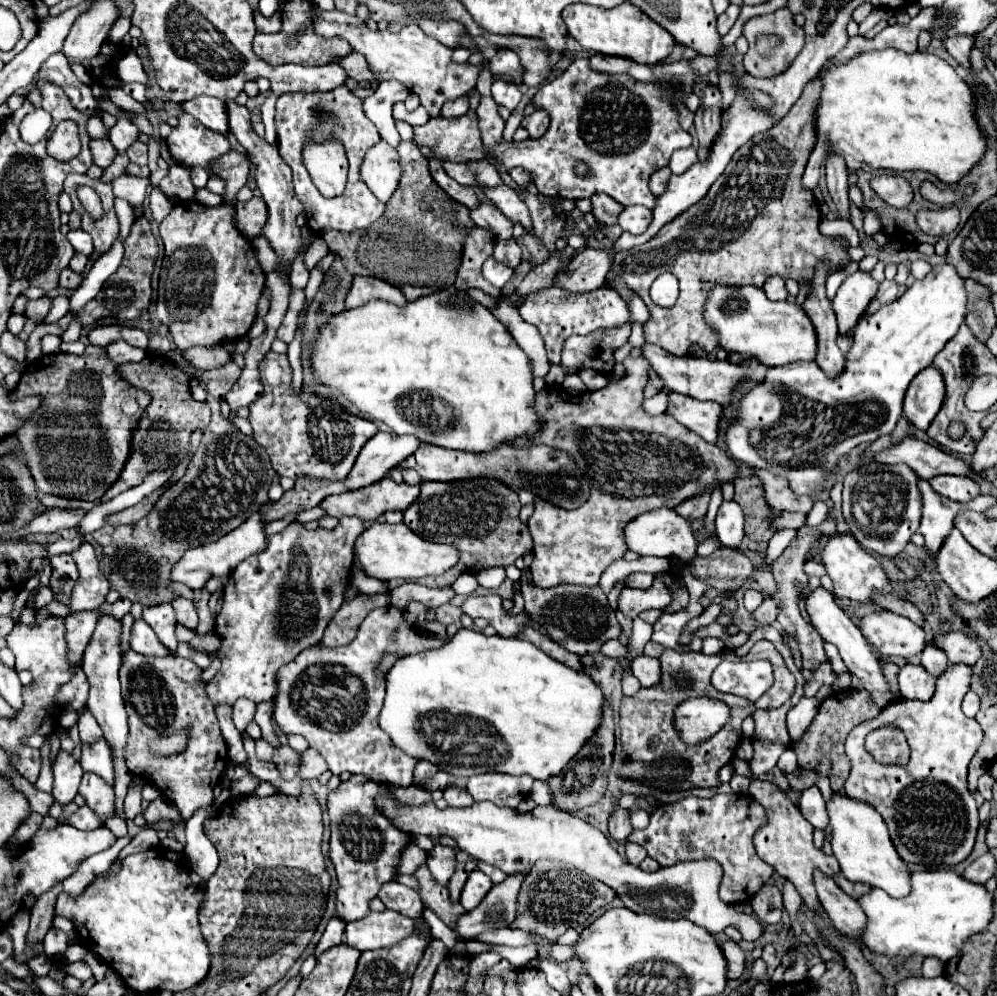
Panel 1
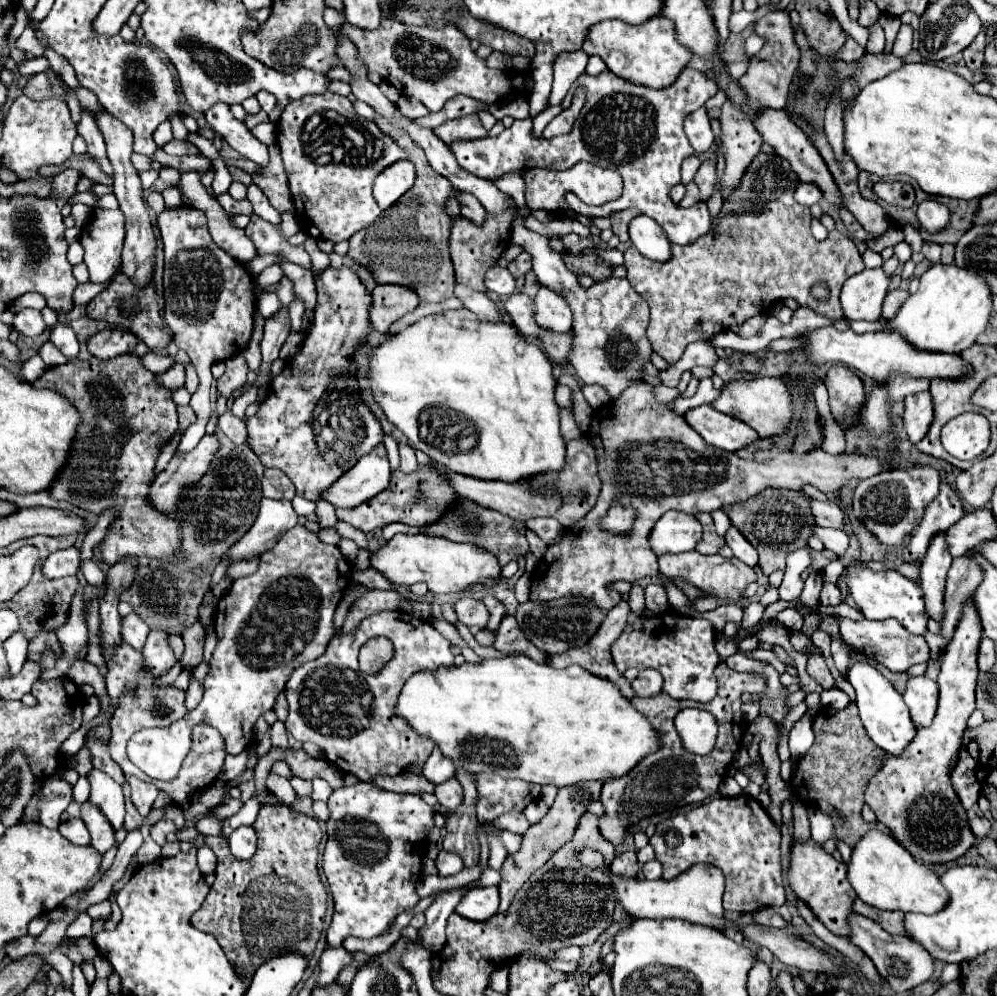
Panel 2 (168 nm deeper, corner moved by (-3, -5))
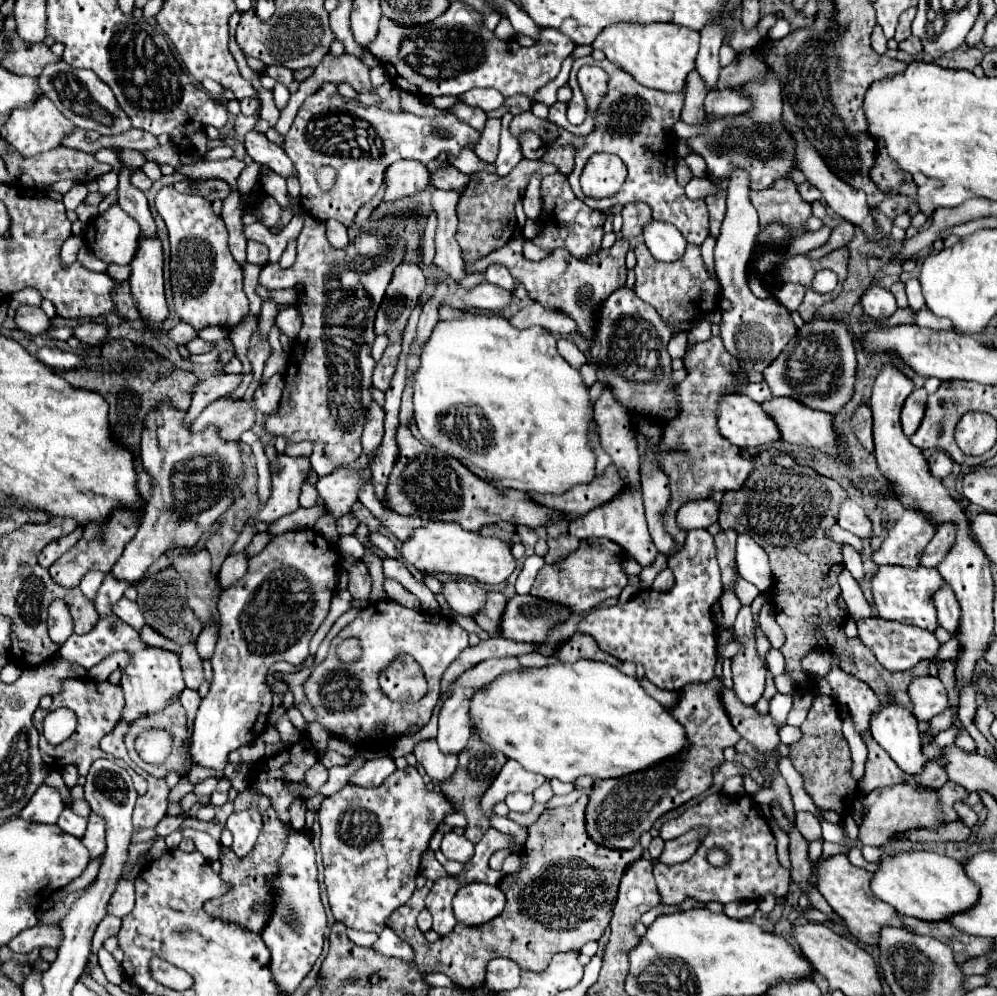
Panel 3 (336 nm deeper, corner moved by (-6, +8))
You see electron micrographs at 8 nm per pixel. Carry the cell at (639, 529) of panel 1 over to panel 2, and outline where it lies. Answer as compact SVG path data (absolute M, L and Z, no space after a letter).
M667 511L653 527L649 541L657 555L693 551L701 541L701 523L683 511Z

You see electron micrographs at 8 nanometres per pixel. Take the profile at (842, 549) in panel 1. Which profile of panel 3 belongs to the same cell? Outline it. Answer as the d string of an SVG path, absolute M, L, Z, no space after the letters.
M890 564L878 566L872 576L872 594L878 616L934 632L938 620L936 620L936 608L932 604L932 594L942 584L944 580L936 568L926 568L926 566L908 568L908 566L890 566Z

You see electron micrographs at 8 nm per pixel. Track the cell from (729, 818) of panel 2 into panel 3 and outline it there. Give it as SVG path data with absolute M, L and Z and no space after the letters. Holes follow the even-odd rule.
M722 792L708 794L700 804L694 804L682 816L668 820L660 826L660 838L670 840L686 834L688 830L708 828L708 834L696 848L694 856L682 864L666 866L654 864L654 878L662 896L662 902L674 906L684 898L696 898L700 902L736 902L748 900L756 902L766 894L774 894L778 900L788 894L790 886L790 872L778 862L776 858L776 840L772 836L768 820L758 812L760 806L754 802L752 796L744 794L738 798L726 796ZM712 848L720 848L728 854L728 862L720 868L708 862L708 852Z

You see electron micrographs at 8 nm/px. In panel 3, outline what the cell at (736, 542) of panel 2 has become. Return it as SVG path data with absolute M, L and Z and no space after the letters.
M738 534L736 564L738 564L740 576L752 582L754 586L758 586L760 592L772 586L774 578L772 578L772 570L768 564L768 554L748 534Z

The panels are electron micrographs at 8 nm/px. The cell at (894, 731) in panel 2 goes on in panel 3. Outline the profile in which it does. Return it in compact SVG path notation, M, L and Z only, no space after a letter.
M886 692L886 702L882 702L870 716L870 730L874 740L890 754L890 758L910 776L916 776L922 772L926 756L922 754L922 744L920 744L920 730L918 730L918 720L916 716L906 708L896 704L894 694Z

